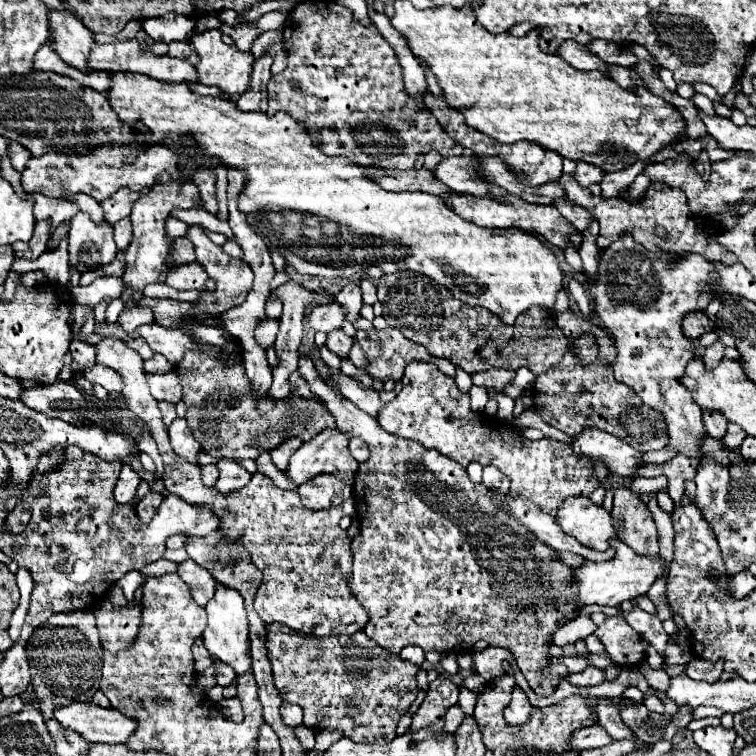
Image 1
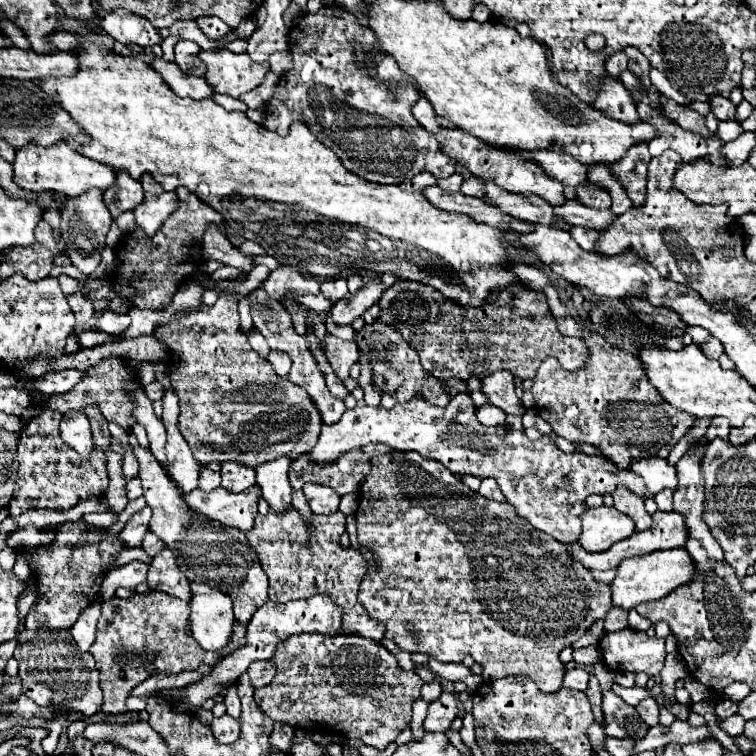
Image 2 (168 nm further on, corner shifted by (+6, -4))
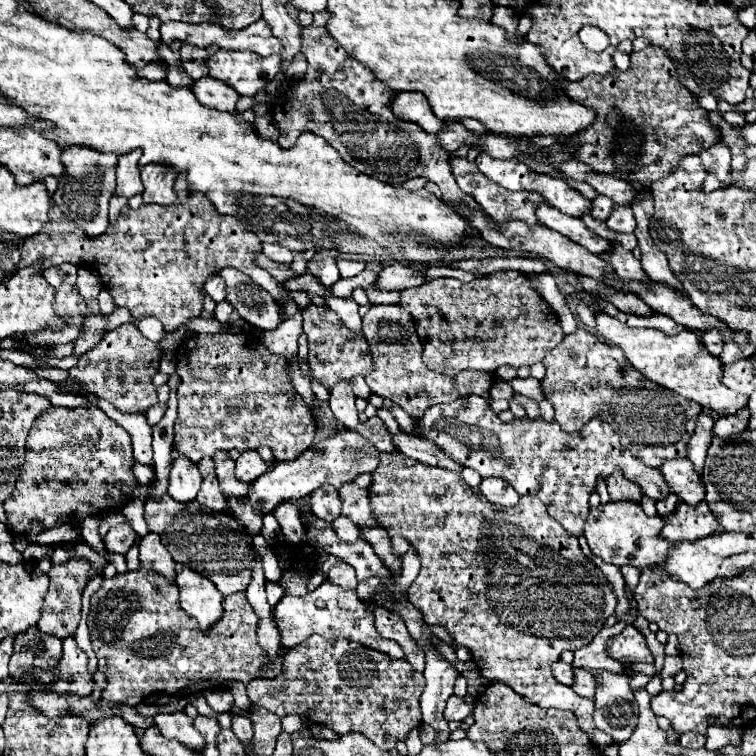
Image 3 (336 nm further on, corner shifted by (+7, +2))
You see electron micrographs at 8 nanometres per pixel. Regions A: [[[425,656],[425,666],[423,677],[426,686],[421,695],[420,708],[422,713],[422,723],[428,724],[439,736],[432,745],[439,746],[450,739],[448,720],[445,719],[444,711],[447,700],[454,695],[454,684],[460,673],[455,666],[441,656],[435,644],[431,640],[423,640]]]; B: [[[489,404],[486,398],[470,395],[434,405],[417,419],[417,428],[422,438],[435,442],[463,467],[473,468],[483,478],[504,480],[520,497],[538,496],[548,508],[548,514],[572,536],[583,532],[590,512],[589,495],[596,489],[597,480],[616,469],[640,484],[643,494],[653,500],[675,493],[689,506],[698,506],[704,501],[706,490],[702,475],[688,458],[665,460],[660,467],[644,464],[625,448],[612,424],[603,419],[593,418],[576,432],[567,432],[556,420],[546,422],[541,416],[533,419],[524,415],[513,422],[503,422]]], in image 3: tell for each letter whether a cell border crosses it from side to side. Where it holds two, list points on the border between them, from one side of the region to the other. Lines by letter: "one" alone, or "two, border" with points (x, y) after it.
A: one
B: two, border (660, 467), (659, 469), (663, 473), (664, 479), (672, 492)

